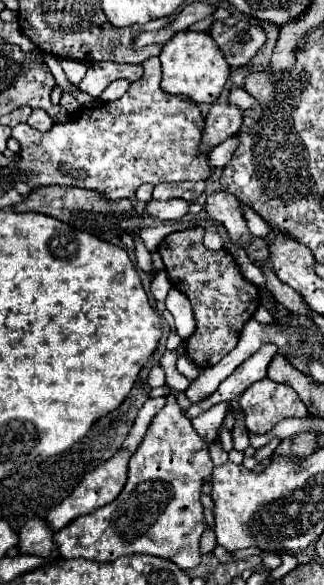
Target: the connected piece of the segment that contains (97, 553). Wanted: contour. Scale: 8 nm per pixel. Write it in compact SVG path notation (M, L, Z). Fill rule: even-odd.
M174 395L166 397L168 403L166 407L152 419L150 429L138 447L138 451L130 457L128 463L128 479L122 489L122 493L102 509L82 515L74 519L70 525L54 533L54 543L58 545L60 557L64 559L74 559L74 557L84 557L84 559L94 559L94 561L114 561L122 555L134 555L134 553L144 553L144 555L154 555L168 559L176 563L180 569L194 569L200 563L200 535L206 529L204 521L204 507L200 503L200 487L202 479L206 479L214 463L208 455L208 445L198 437L198 433L192 429L190 419L182 415L182 409L176 401Z

